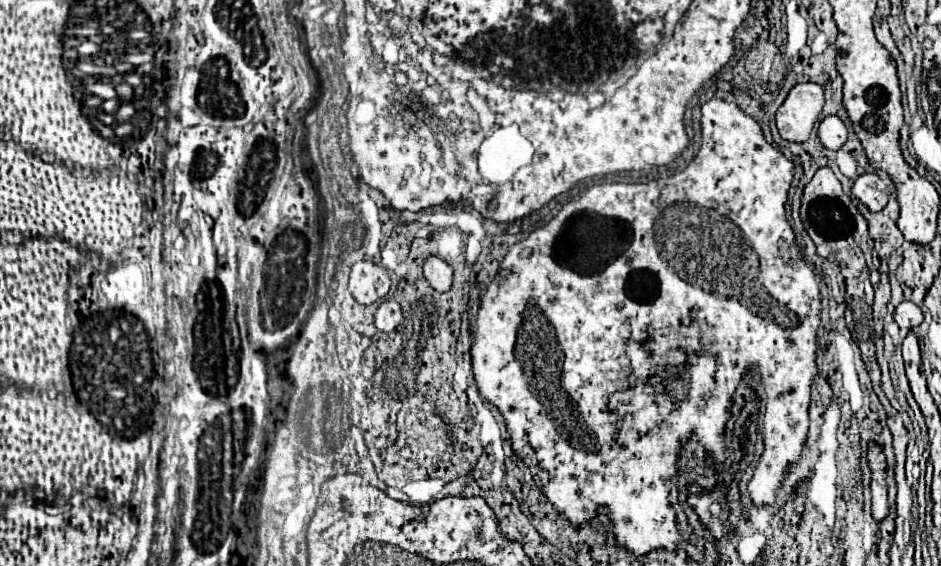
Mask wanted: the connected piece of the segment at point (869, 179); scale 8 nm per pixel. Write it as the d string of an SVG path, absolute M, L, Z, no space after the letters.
M860 174L854 180L852 194L872 212L882 210L888 204L888 188L878 174Z

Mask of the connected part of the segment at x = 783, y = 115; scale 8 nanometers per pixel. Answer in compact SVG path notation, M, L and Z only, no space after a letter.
M796 84L776 112L776 126L784 140L808 138L824 106L824 90L818 84Z

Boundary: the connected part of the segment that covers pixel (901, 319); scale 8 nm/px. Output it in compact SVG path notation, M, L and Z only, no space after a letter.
M900 302L894 310L894 320L902 330L914 330L916 326L922 324L924 316L922 316L922 310L916 304Z

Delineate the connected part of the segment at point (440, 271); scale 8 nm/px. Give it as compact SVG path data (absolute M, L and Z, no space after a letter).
M428 256L424 262L424 278L436 292L446 292L452 286L452 268L438 256Z

